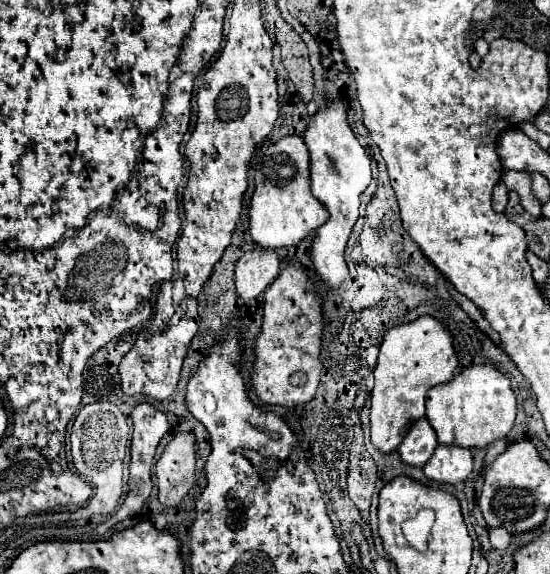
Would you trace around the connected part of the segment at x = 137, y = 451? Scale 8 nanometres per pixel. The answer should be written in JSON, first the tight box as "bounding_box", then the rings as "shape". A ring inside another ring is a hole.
{"bounding_box":[122,402,168,514],"shape":[[[142,402],[138,406],[132,408],[130,418],[134,422],[134,432],[132,432],[132,458],[130,458],[130,476],[128,476],[128,494],[124,498],[122,510],[128,514],[138,514],[140,508],[144,506],[144,502],[148,500],[150,492],[152,492],[152,464],[154,464],[154,454],[156,454],[156,446],[162,440],[162,436],[168,432],[168,420],[164,416],[164,412],[156,410],[152,404]]]}

